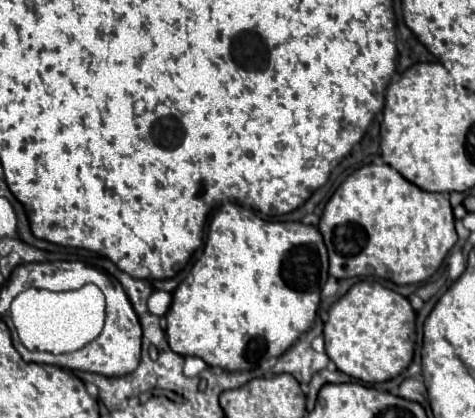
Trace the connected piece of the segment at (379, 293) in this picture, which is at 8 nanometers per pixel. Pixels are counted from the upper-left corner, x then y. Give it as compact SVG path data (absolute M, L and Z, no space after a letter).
M359 281L331 305L323 335L325 351L339 371L363 383L381 383L397 377L413 359L415 311L403 295L381 283Z

